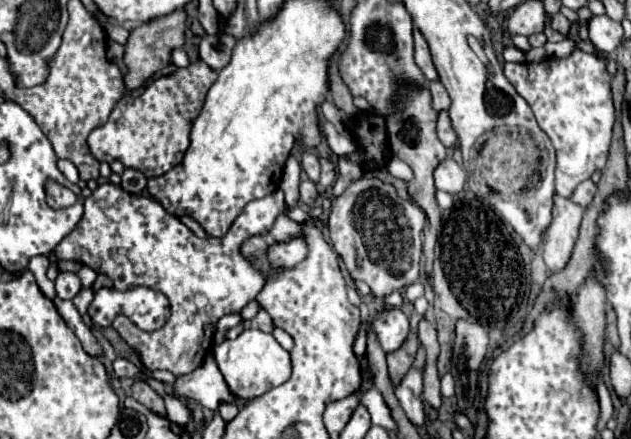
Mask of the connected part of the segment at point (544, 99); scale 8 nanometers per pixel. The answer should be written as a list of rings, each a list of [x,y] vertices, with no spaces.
[[[573,51],[565,59],[545,59],[541,63],[505,63],[503,73],[515,91],[529,103],[539,127],[549,135],[555,153],[555,189],[559,195],[569,197],[575,187],[591,179],[595,169],[607,163],[611,145],[611,129],[615,123],[611,77],[605,63],[589,53]]]

